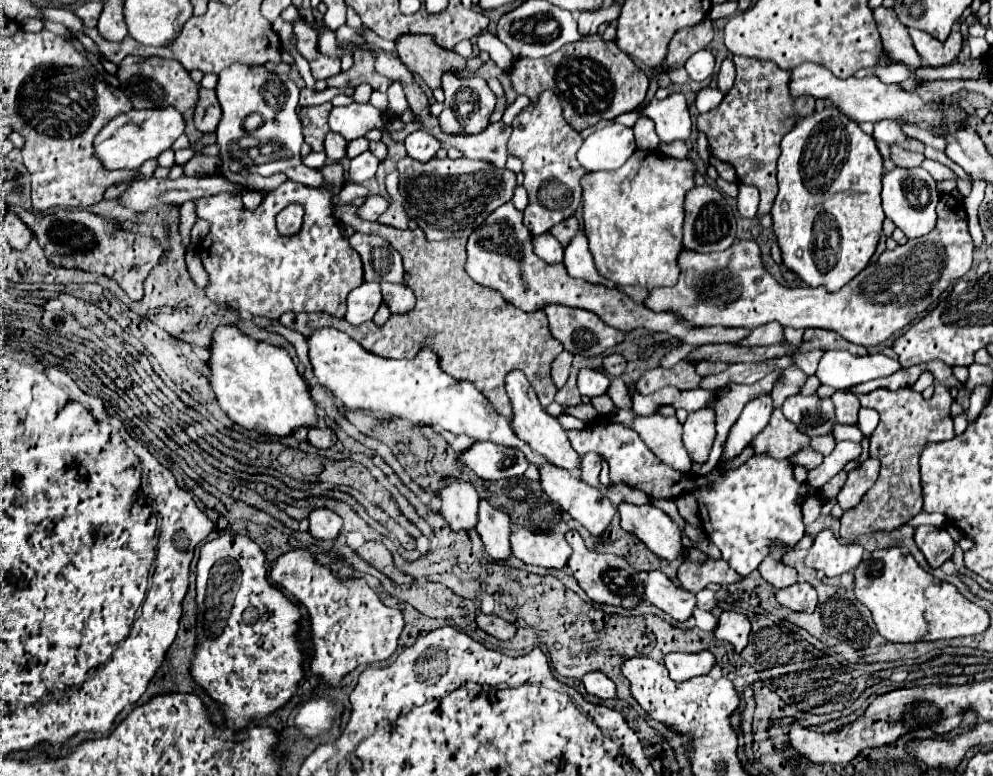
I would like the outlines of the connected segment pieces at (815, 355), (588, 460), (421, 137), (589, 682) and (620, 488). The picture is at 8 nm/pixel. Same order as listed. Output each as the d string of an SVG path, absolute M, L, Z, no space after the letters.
M797 350L791 354L791 360L799 370L803 370L807 376L811 376L815 374L821 356L823 356L823 352L819 352L819 350L809 350L809 352Z
M589 452L587 456L583 456L583 460L581 460L581 478L589 486L601 488L599 472L601 472L601 456L599 454L593 454L593 452Z
M423 130L411 132L405 138L405 148L407 148L407 156L419 160L419 162L427 162L435 156L435 152L439 150L439 142L437 138L429 138L429 134L425 134Z
M595 670L595 672L589 672L583 676L583 686L589 694L601 698L601 700L607 700L607 698L615 698L615 684L601 672L601 670Z
M613 485L608 488L610 492L618 492L623 496L624 501L635 504L635 505L643 505L648 503L649 497L642 492L641 490L637 490L636 488L631 488L627 485Z

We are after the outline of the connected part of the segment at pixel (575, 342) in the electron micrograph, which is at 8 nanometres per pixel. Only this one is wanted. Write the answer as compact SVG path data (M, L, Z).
M547 304L545 314L549 318L549 330L553 338L557 338L563 348L571 354L581 354L581 356L595 356L603 354L607 348L619 344L623 340L623 332L607 326L597 314L581 308L571 308L571 306L561 306L561 304Z

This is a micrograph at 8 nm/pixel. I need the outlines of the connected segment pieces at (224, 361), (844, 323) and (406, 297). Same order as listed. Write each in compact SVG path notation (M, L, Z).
M219 324L213 330L211 346L209 346L209 386L217 398L219 408L239 426L247 430L255 430L259 434L271 434L271 436L285 436L291 434L299 426L317 426L319 416L317 408L309 396L309 388L305 380L299 376L293 360L289 358L285 348L259 342L251 336L247 336L243 330L239 330L233 324Z
M943 194L936 208L937 223L935 228L921 238L907 240L899 244L895 250L885 250L877 262L867 264L851 282L847 282L837 292L827 292L821 288L787 288L781 286L765 268L761 258L761 250L755 240L747 240L747 244L733 244L723 252L695 252L683 250L679 256L679 282L673 288L657 288L649 292L649 300L645 302L647 308L655 312L679 312L695 326L741 326L741 328L759 328L769 322L781 322L783 326L791 328L827 328L839 332L845 340L861 346L877 346L885 342L895 332L901 332L911 320L919 318L925 310L937 306L943 294L971 270L973 262L973 242L967 230L967 214L965 206L959 198Z
M381 282L381 292L383 292L383 300L389 304L391 312L401 314L401 312L413 308L415 296L413 296L413 290L407 284Z

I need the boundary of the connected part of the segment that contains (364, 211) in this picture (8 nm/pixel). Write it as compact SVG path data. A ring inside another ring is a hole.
M377 194L377 196L367 196L365 204L359 208L359 214L361 214L361 218L365 218L365 220L377 220L387 208L389 208L389 200L383 198L381 194Z

